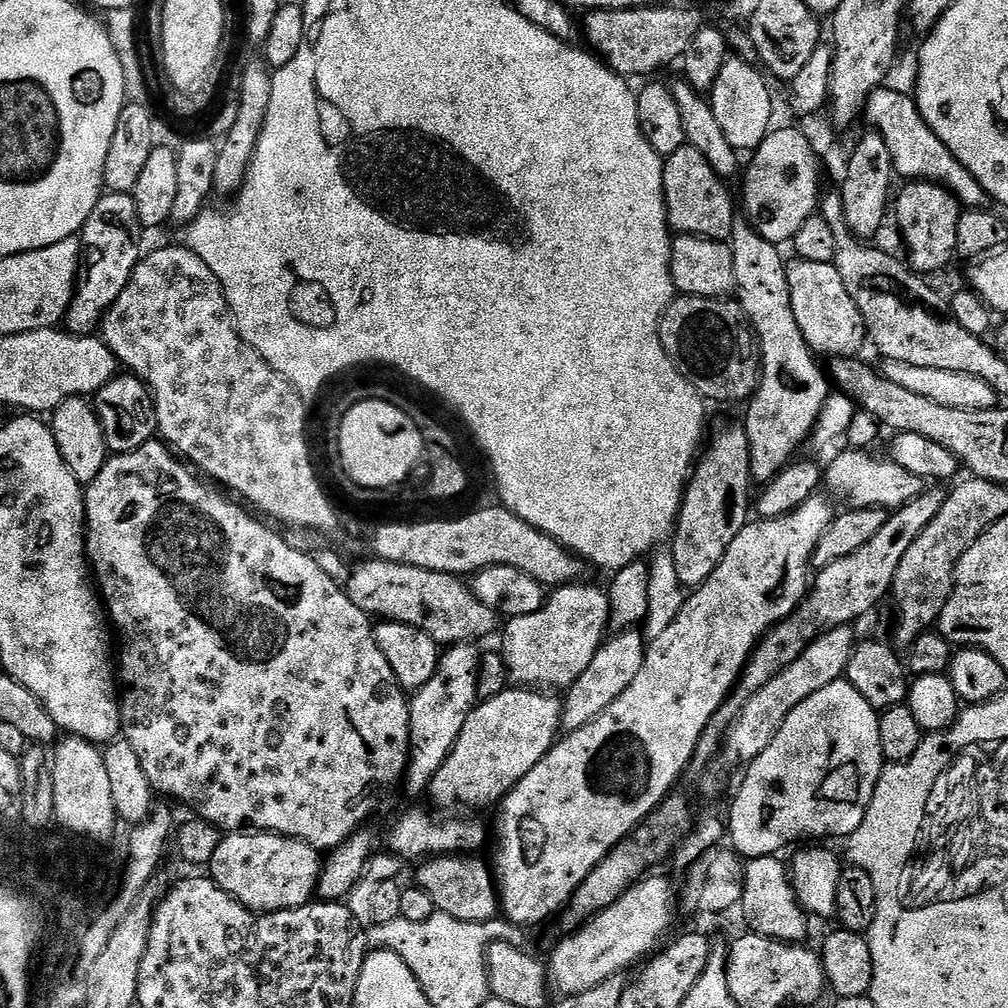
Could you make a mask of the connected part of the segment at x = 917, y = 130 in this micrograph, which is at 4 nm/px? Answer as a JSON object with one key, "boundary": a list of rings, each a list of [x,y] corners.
{"boundary":[[[892,87],[874,89],[862,112],[865,117],[868,115],[868,120],[872,123],[869,125],[879,132],[886,142],[895,175],[905,176],[903,179],[908,182],[930,180],[933,184],[940,184],[948,189],[965,209],[989,207],[990,197],[982,182],[978,182],[978,178],[974,178],[974,174],[970,174],[970,170],[966,170],[966,166],[962,166],[962,162],[958,162],[958,158],[950,154],[942,138],[938,138],[938,134],[930,130],[918,110],[915,99],[909,93],[907,96]]]}

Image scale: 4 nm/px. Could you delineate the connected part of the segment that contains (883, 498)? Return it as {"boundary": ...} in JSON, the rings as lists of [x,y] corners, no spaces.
{"boundary":[[[844,450],[844,453],[834,457],[832,465],[826,468],[822,480],[826,488],[828,484],[827,491],[837,501],[845,500],[848,508],[895,510],[918,498],[924,492],[926,481],[918,478],[918,474],[910,474],[910,470],[902,470],[902,466],[895,464],[891,458],[875,460],[868,455],[872,454],[864,450]]]}

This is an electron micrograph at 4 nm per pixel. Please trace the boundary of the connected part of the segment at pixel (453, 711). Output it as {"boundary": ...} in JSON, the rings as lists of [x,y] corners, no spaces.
{"boundary":[[[475,643],[453,644],[445,647],[440,654],[438,670],[434,678],[422,686],[422,690],[411,693],[408,701],[408,725],[410,726],[410,749],[408,770],[402,788],[412,796],[420,796],[432,787],[434,774],[442,770],[442,762],[450,758],[466,718],[475,710],[478,703],[478,670],[480,669],[481,649]]]}

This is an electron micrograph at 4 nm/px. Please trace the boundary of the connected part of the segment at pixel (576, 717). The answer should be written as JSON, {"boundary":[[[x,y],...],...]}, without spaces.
{"boundary":[[[620,630],[612,635],[601,644],[598,654],[594,654],[594,662],[590,662],[590,666],[582,670],[582,674],[573,682],[571,688],[563,693],[564,710],[560,727],[565,733],[594,722],[594,718],[598,718],[598,714],[602,714],[602,710],[606,710],[606,706],[610,706],[610,702],[614,702],[618,694],[622,694],[626,686],[630,686],[630,682],[634,682],[638,670],[642,670],[646,647],[643,631]]]}

